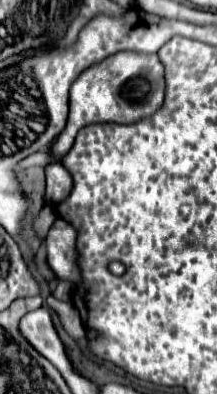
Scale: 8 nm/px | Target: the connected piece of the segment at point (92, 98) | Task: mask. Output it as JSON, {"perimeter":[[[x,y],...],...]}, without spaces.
{"perimeter":[[[117,53],[103,61],[101,65],[93,65],[87,69],[81,79],[71,85],[69,93],[69,121],[63,129],[63,135],[53,143],[51,153],[63,157],[75,143],[77,133],[85,125],[93,123],[137,123],[145,117],[153,117],[165,99],[165,77],[163,65],[157,55],[145,53]]]}

